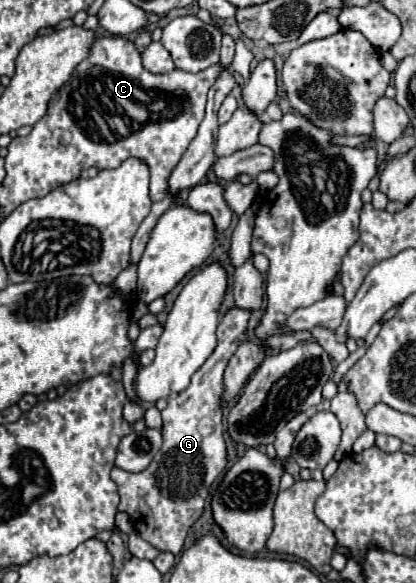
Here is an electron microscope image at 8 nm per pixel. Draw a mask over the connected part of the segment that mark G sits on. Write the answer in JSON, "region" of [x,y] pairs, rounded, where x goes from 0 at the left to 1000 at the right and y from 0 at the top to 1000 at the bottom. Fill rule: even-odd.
{"region":[[[560,527],[550,530],[522,561],[522,595],[502,616],[469,636],[459,660],[406,681],[406,695],[392,702],[392,770],[373,791],[339,811],[310,811],[272,801],[267,822],[296,849],[286,877],[310,880],[325,907],[349,928],[387,945],[430,952],[459,901],[478,890],[502,849],[502,835],[522,815],[541,804],[541,753],[531,726],[531,681],[536,681],[536,636],[560,612],[565,599],[594,585],[594,554],[603,533]]]}

